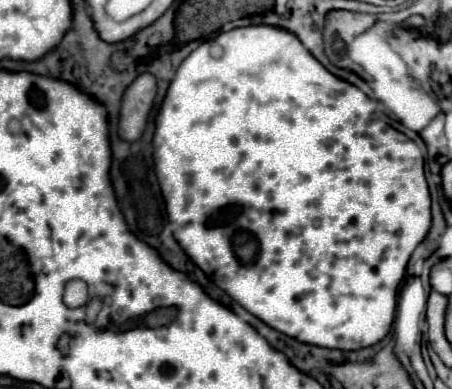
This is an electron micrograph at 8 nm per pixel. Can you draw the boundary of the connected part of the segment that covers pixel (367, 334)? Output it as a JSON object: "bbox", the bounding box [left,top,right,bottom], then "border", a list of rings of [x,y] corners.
{"bbox":[152,25,432,351],"border":[[[250,25],[220,33],[194,49],[180,67],[158,111],[156,133],[152,139],[156,175],[166,199],[166,213],[176,241],[220,289],[272,329],[308,345],[340,351],[358,351],[380,343],[394,323],[398,285],[406,275],[408,259],[424,241],[432,225],[424,151],[404,133],[384,123],[374,113],[374,101],[364,95],[364,91],[332,75],[294,33],[282,27]]]}

